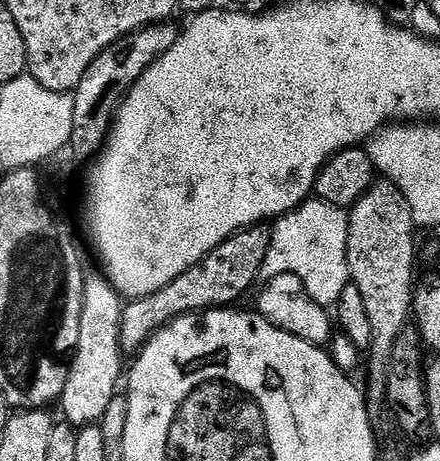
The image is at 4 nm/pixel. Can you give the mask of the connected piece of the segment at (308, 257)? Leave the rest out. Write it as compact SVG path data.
M312 197L290 213L281 215L271 228L270 249L260 270L260 279L293 275L304 286L301 287L303 294L318 305L335 308L342 289L346 289L352 278L348 268L348 211Z

